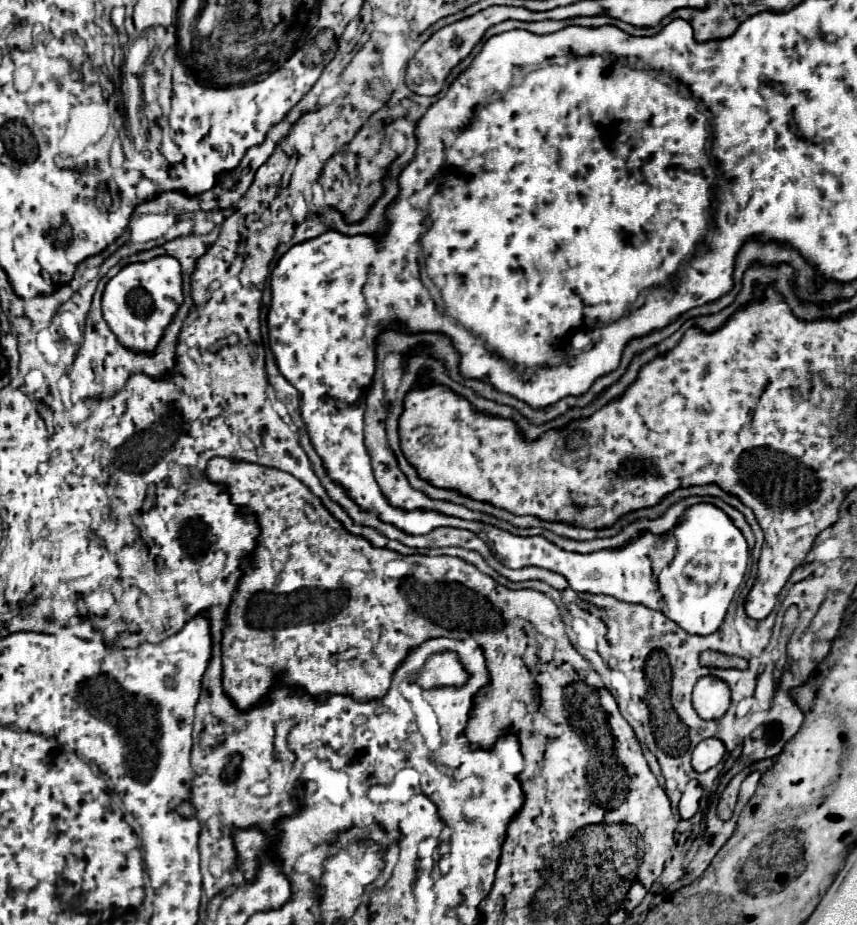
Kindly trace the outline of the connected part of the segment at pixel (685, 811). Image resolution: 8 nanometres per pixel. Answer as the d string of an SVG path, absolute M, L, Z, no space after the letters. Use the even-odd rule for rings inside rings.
M691 779L683 791L683 797L679 801L679 815L681 819L691 819L697 813L699 807L699 799L701 799L703 789L699 787L699 783L695 779Z

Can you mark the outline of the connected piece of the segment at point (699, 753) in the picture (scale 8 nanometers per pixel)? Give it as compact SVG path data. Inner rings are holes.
M711 737L711 739L701 741L701 743L693 749L691 765L693 765L693 769L695 769L697 773L703 773L703 771L715 767L715 765L721 761L723 755L725 755L725 745L723 745L719 739Z

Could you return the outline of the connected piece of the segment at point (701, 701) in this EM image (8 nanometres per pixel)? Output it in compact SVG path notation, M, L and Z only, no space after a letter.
M701 677L693 689L693 709L701 719L719 719L731 703L731 691L717 677Z

